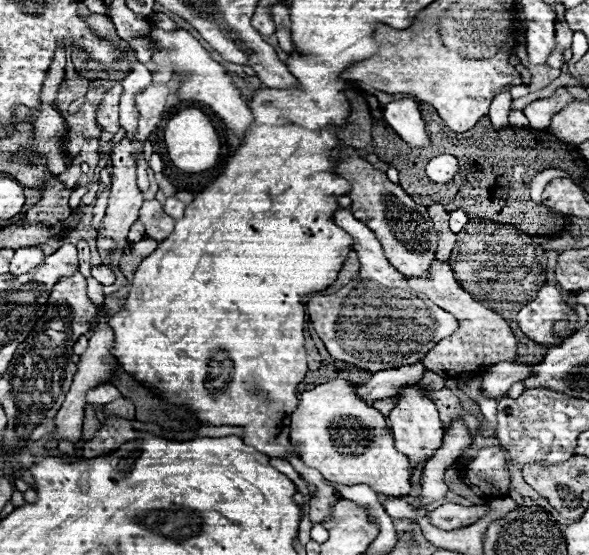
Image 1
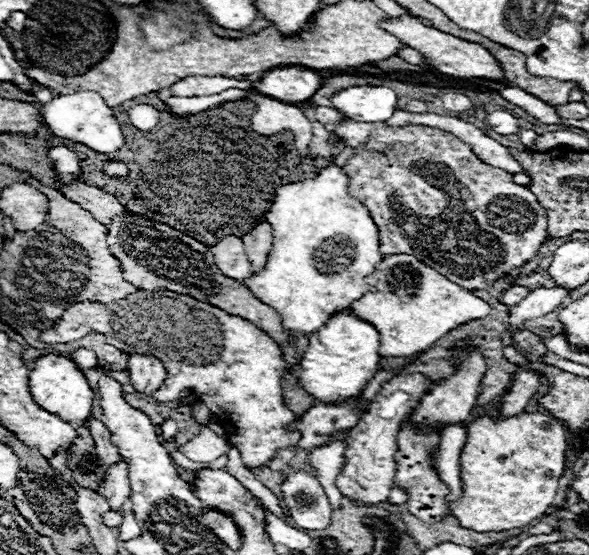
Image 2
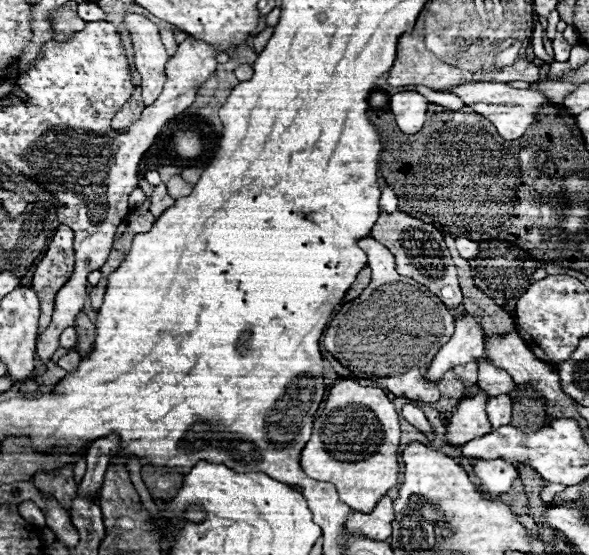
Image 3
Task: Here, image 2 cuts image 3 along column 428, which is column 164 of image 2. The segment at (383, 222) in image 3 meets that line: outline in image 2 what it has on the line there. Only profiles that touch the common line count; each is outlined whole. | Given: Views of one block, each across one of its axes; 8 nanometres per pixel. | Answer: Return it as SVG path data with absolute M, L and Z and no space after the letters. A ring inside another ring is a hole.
M128 212L126 216L116 216L110 230L106 230L106 242L116 258L122 262L124 278L134 284L138 290L172 290L176 294L188 294L200 302L218 306L220 310L240 316L252 324L256 324L260 330L264 330L268 336L272 336L280 346L286 346L294 340L294 334L282 326L280 316L262 300L258 300L242 282L232 280L224 276L216 264L214 254L206 244L200 244L198 240L166 226L160 222L152 222L148 218L136 216Z

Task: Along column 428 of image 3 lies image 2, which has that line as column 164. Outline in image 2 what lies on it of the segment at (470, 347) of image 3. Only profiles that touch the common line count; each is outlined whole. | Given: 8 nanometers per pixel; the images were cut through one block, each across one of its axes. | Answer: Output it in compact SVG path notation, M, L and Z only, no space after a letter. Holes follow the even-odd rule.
M132 354L128 360L128 372L132 386L144 394L156 392L166 380L166 368L160 364L160 360L156 360L156 356Z

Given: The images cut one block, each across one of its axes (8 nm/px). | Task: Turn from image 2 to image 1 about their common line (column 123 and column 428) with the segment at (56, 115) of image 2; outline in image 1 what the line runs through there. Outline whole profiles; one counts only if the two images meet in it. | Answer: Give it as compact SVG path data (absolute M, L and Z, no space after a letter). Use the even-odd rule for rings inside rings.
M404 98L404 100L394 100L394 102L386 104L384 120L412 148L424 148L430 144L430 136L426 132L426 122L422 118L422 112L420 112L416 100Z

